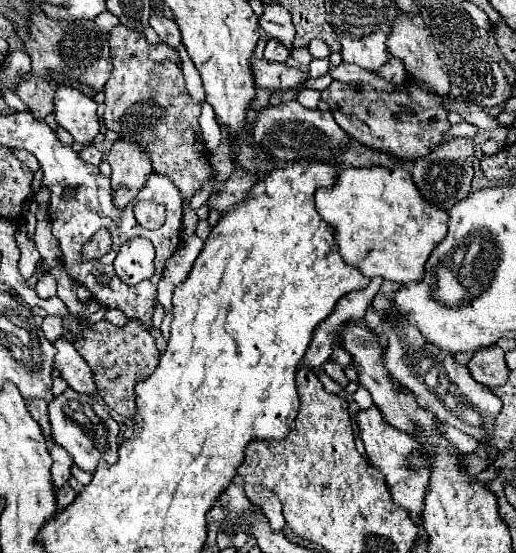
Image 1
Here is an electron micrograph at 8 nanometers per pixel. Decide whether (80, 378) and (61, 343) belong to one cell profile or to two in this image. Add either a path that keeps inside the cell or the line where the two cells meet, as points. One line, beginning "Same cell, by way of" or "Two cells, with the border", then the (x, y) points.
Same cell, by way of (83, 369)

